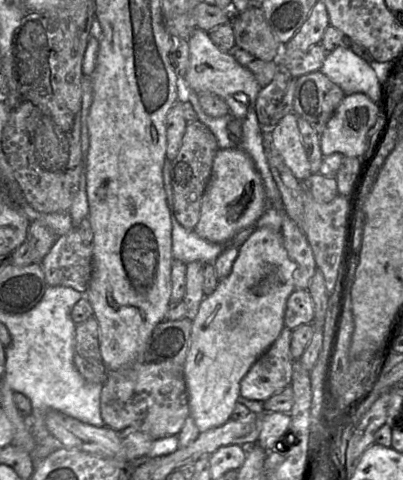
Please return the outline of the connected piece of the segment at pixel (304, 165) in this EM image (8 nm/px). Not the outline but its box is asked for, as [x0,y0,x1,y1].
[271,112,312,183]

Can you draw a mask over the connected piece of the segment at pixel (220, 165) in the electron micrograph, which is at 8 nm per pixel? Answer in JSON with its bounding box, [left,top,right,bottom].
[194,147,267,243]

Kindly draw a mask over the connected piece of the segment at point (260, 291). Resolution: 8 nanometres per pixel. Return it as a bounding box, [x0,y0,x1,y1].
[184,227,295,433]

